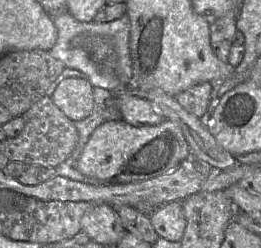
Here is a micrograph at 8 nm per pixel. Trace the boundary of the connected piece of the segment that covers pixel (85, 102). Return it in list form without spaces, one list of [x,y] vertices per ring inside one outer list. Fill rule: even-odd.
[[[65,78],[58,84],[51,99],[70,120],[76,122],[91,113],[93,88],[85,78]]]

